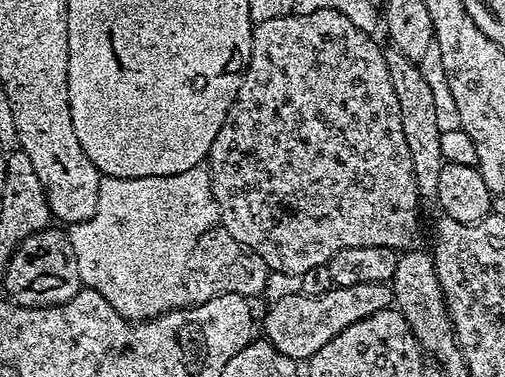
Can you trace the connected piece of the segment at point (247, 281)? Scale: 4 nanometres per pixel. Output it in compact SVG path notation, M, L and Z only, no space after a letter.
M217 224L203 234L198 244L194 244L184 283L188 289L189 299L196 304L214 300L214 296L223 294L241 294L243 298L252 300L255 299L255 294L264 294L269 273L266 260L262 260L262 256L234 240L234 236L230 236L223 224Z

